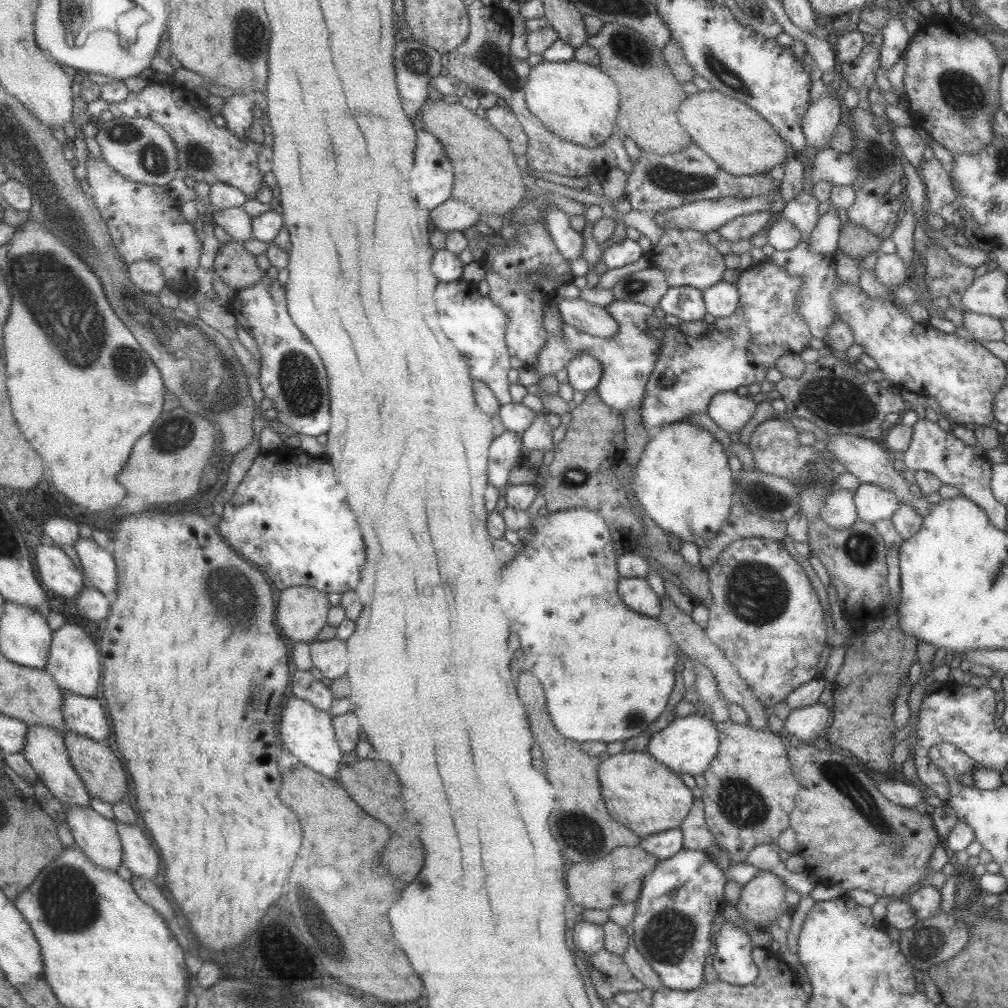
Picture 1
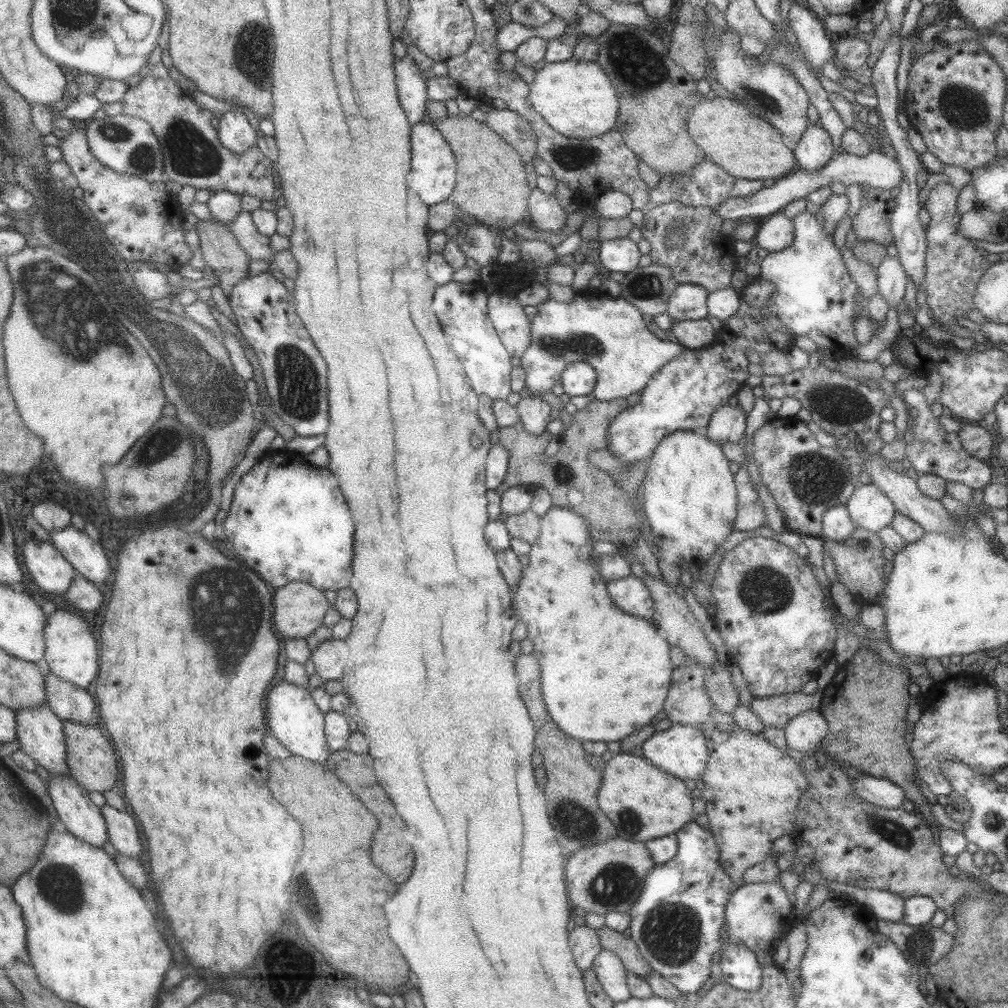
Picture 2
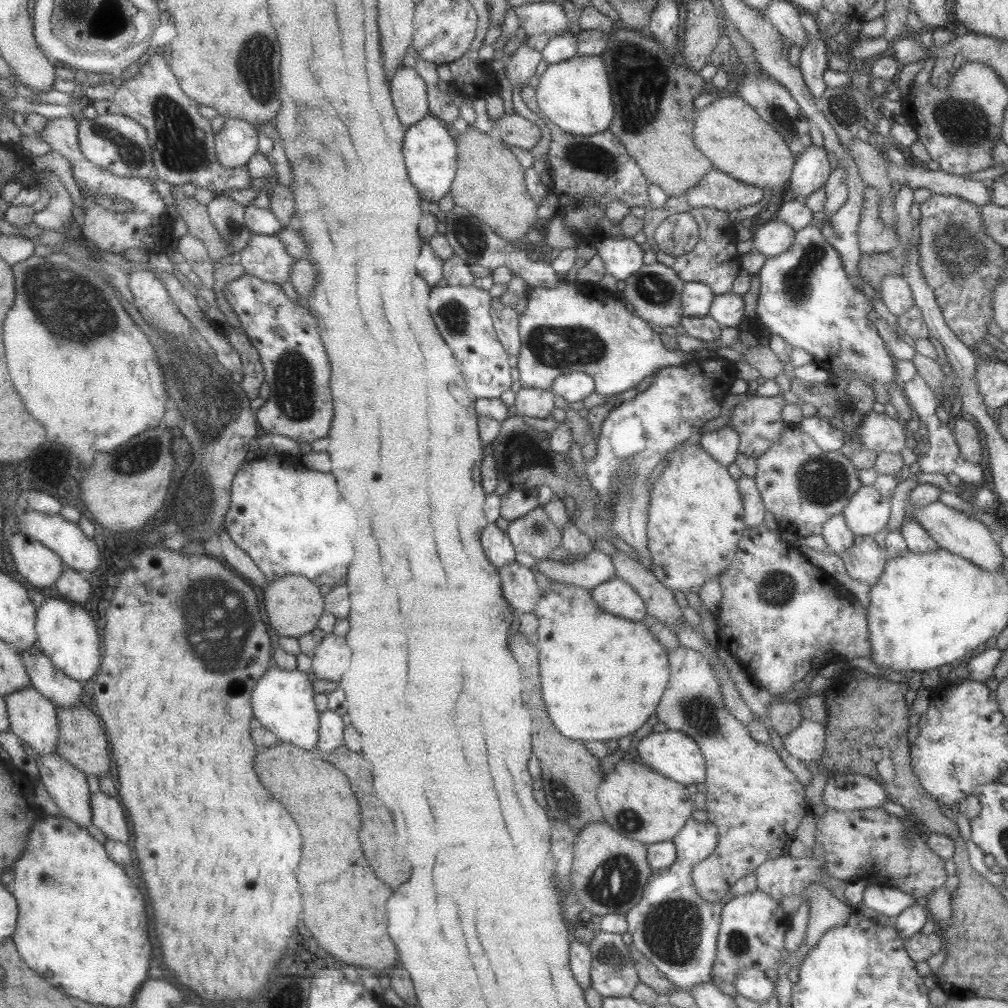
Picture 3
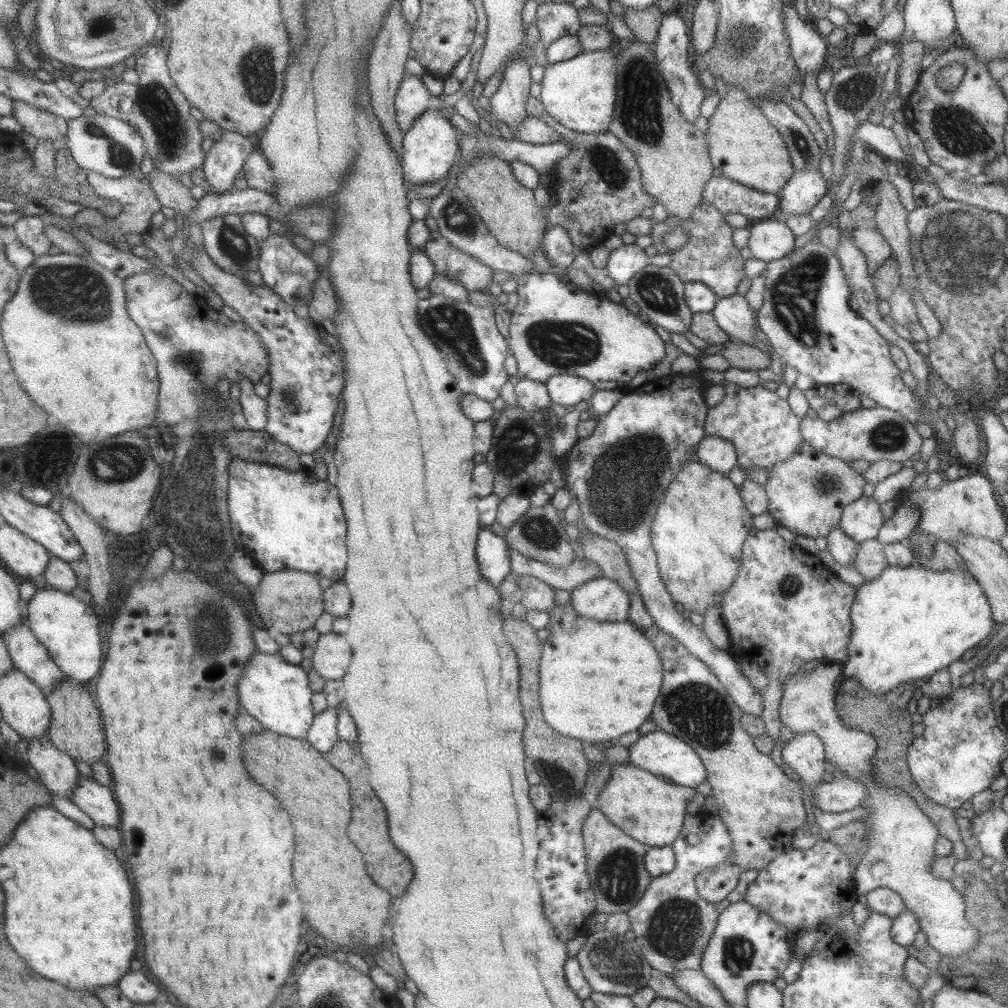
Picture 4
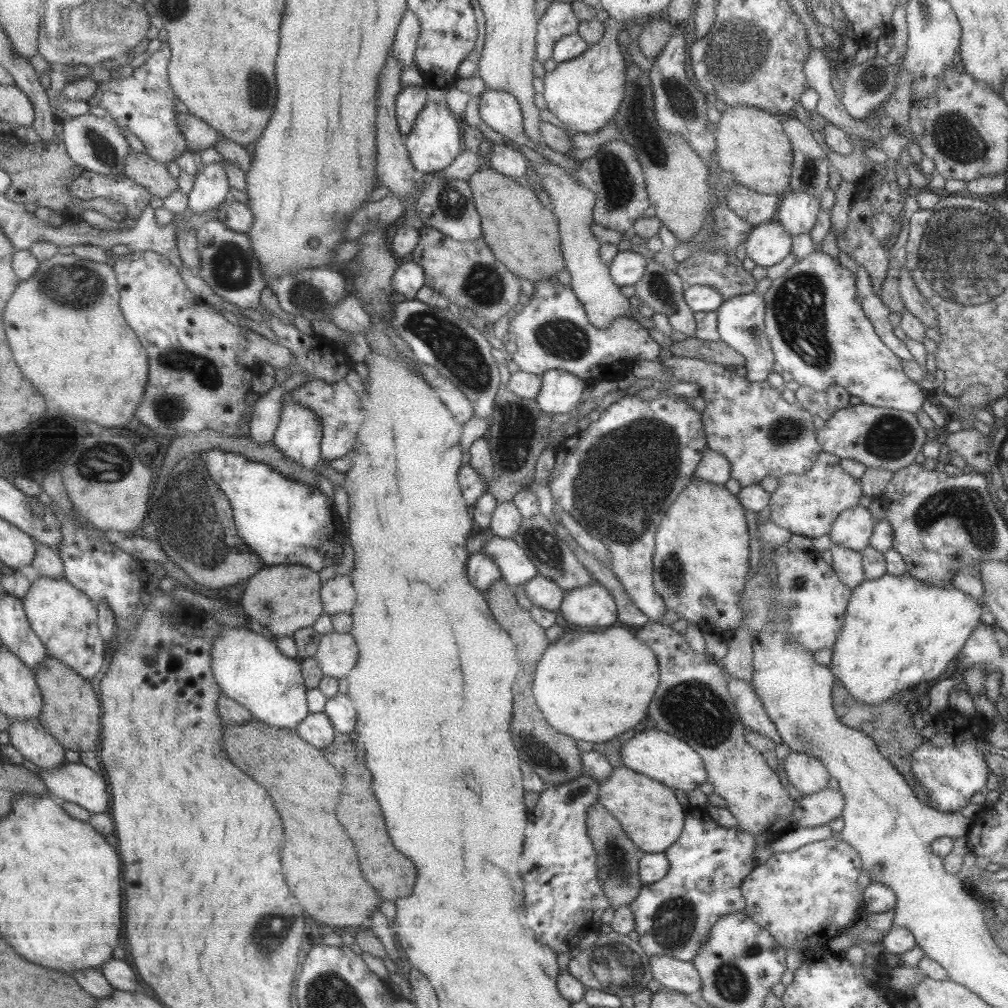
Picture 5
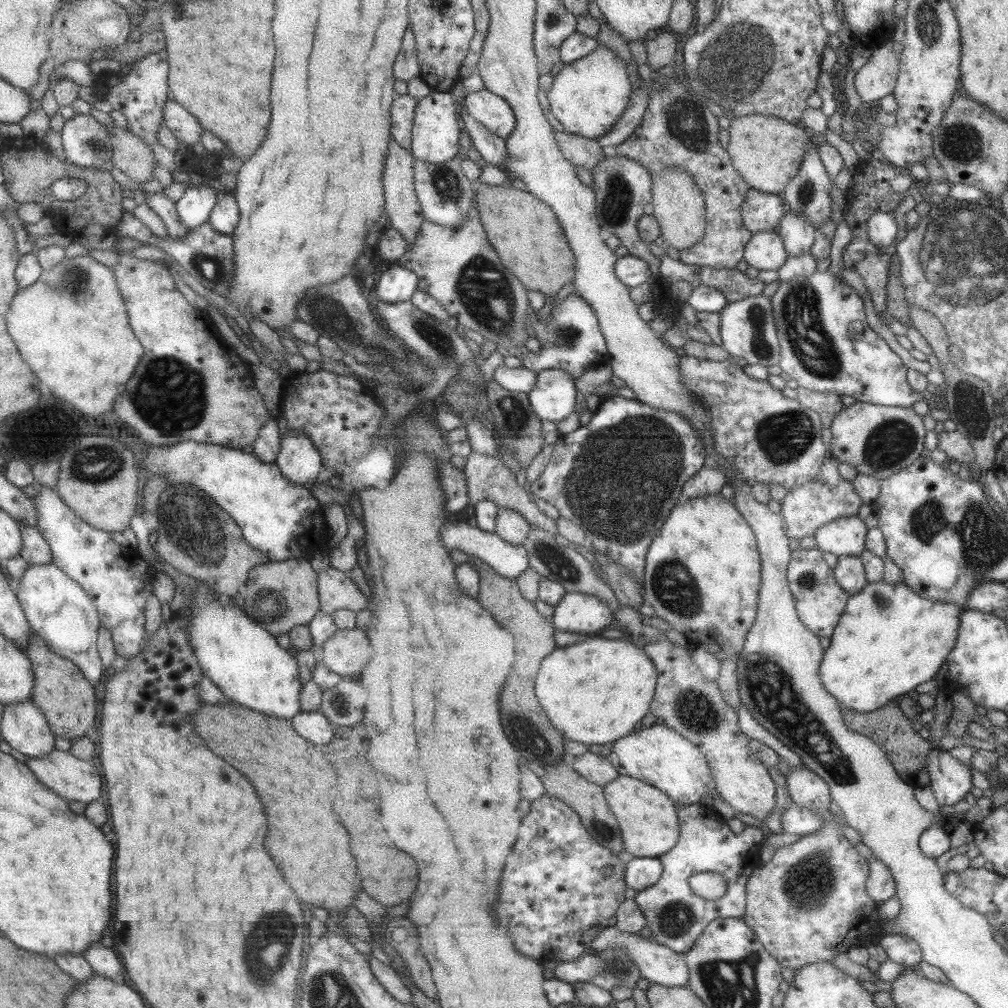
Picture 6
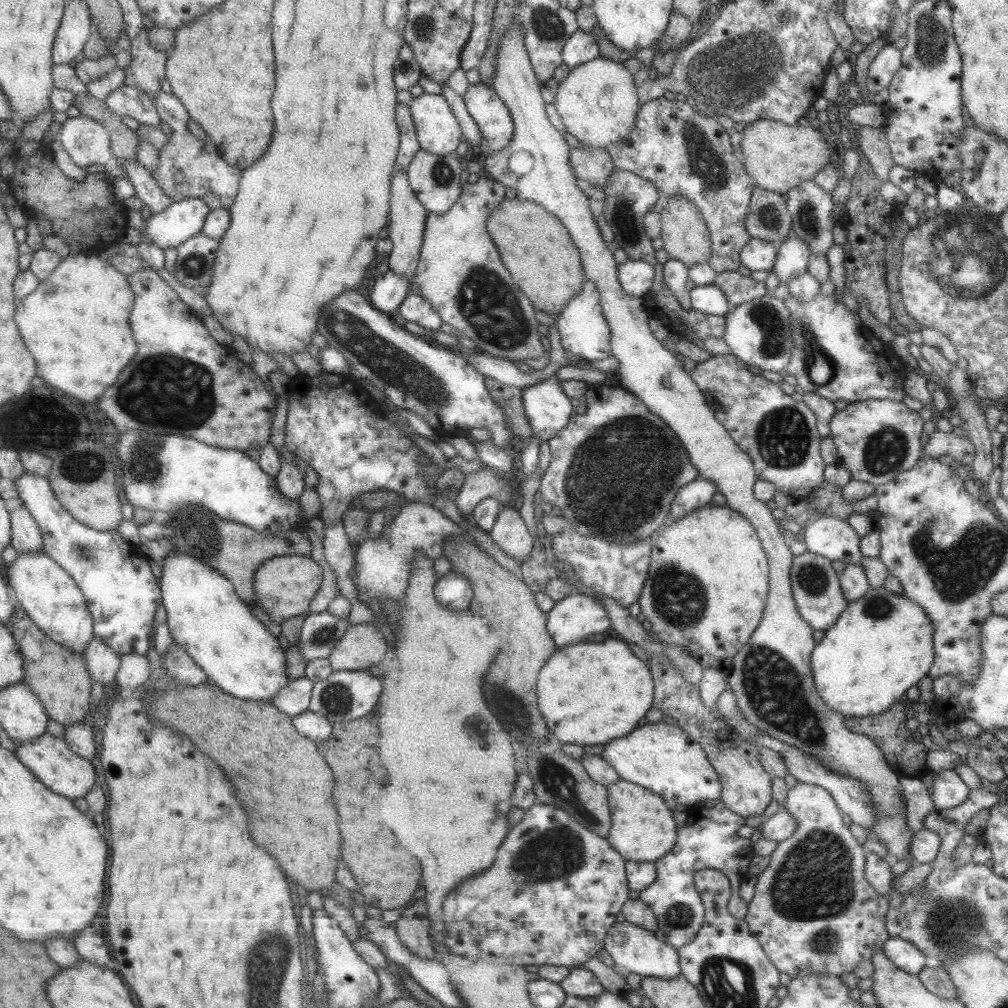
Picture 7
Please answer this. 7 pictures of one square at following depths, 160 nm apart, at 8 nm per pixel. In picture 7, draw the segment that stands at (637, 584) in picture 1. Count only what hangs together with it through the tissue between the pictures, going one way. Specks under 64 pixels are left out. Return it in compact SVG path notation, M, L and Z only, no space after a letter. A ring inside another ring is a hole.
M573 591L553 603L546 612L546 631L557 649L587 640L589 634L600 636L610 628L606 608L596 599Z

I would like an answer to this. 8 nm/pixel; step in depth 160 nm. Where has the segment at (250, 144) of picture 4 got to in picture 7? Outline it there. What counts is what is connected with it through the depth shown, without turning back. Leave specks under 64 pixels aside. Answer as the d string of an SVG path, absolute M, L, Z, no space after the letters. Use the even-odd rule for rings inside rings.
M182 198L151 214L147 220L141 219L139 211L130 210L126 223L143 233L142 239L151 241L164 252L177 249L187 238L200 232L209 211L206 203L198 198Z

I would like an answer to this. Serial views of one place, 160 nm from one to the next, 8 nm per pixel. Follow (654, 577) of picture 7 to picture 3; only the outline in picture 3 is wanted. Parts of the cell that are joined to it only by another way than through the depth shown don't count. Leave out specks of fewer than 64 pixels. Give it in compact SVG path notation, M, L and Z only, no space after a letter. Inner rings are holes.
M690 440L683 442L669 457L671 459L650 489L646 529L651 572L663 586L674 592L698 594L705 581L719 578L736 555L737 543L746 528L742 500L736 481L727 473L727 467L713 460L699 444Z

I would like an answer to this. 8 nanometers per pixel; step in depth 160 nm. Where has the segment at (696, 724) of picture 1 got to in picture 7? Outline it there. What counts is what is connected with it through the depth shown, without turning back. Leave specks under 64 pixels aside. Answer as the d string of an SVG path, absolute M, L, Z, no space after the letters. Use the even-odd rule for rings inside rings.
M645 724L604 745L600 755L620 780L635 784L661 797L670 806L695 804L720 798L720 782L701 746L675 724Z

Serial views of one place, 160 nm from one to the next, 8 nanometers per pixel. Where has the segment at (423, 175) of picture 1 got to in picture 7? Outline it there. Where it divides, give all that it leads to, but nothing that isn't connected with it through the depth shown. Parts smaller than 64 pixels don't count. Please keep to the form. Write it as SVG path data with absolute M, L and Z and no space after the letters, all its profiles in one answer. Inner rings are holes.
M422 93L413 97L408 107L420 148L438 155L454 153L463 136L441 93Z

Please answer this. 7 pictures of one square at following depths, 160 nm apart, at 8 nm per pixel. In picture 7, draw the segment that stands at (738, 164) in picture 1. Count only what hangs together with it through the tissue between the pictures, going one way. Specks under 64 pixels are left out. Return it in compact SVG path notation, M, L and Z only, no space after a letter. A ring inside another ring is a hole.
M761 119L747 123L741 134L742 139L739 144L741 153L738 156L747 174L754 180L756 187L771 192L784 194L802 182L812 180L826 164L836 162L836 157L825 143L823 135L813 125L803 126L798 123L787 125L777 120Z

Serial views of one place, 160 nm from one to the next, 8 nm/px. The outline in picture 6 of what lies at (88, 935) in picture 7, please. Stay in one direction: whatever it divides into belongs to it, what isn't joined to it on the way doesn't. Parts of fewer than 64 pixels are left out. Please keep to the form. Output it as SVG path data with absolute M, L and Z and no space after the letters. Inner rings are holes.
M90 944L81 954L87 964L93 969L93 973L110 978L117 984L125 982L125 969L121 966L121 961L117 952L113 948L105 947L103 944Z

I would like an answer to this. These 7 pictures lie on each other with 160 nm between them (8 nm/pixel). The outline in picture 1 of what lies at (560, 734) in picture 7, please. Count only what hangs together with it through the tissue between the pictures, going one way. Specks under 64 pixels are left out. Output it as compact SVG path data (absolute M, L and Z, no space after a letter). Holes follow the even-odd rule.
M570 508L555 512L548 512L546 516L533 517L531 525L535 533L534 539L518 547L514 559L509 564L502 565L501 582L495 592L495 600L501 612L509 620L509 630L519 636L520 648L524 649L524 660L521 668L531 671L535 678L543 686L543 694L546 700L546 709L553 725L565 738L571 738L575 742L617 742L617 740L627 740L631 736L637 736L647 724L651 724L661 712L664 712L665 702L671 694L673 682L675 680L675 666L677 666L676 650L678 646L672 641L670 635L665 631L665 627L656 618L651 618L636 612L625 606L616 591L617 581L620 576L616 571L615 549L613 540L610 537L610 530L605 525L605 519L595 510L585 510L584 508Z

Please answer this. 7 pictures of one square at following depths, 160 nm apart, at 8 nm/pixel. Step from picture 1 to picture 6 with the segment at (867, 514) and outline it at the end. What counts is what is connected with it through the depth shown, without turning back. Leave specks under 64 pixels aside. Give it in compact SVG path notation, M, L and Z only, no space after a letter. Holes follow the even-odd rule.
M845 516L823 524L812 534L821 552L839 556L859 556L865 548L867 528L857 516Z

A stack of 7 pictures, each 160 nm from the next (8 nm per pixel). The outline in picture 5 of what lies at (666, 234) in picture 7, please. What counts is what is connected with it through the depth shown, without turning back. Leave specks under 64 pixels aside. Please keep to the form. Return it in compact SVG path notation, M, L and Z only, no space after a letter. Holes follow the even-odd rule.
M635 64L626 66L624 95L613 120L618 126L621 140L633 149L641 165L654 216L677 241L691 240L702 228L705 215L711 208L707 193L709 171L684 138L667 134L658 127L648 73L641 71Z

